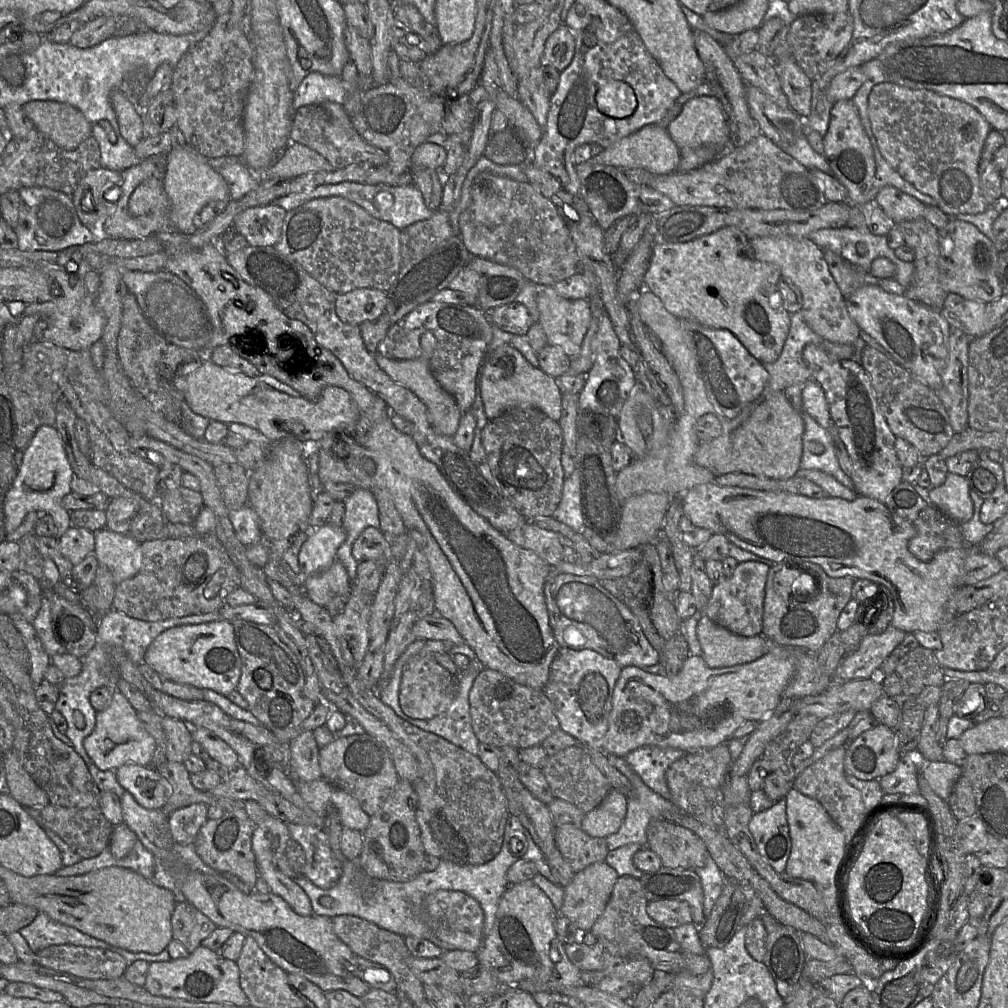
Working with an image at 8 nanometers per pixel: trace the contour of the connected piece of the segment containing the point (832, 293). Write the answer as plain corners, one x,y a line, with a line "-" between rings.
787,235
756,237
750,239
750,247
745,254
748,258
769,262
780,268
783,277
787,277
800,289
802,293
802,315
808,326
820,337
833,343
855,345
860,337
860,328
847,311
845,298
833,278
823,250
810,238
796,238

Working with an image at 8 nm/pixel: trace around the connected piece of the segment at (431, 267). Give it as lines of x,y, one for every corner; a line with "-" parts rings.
454,235
410,260
404,260
391,287
386,291
387,304
384,313
374,321
366,321
359,326
366,349
377,353
380,343
385,339
390,326
404,318
417,306
424,304
443,289
449,288
451,281
472,259
461,238

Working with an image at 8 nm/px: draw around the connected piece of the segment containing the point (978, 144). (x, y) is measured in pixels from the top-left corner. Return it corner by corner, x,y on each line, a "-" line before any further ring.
890,81
873,87
868,98
868,115
879,149
889,164
917,190
932,197
947,215
977,214
989,204
979,181
979,163
991,125
970,104
926,89
912,89

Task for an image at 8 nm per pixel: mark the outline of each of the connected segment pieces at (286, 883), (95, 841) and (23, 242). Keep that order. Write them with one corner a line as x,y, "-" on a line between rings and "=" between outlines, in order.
257,862
258,877
263,878
270,892
282,897
301,916
313,914
311,901
296,881
278,870
271,862
=
49,803
42,808
26,807
26,811
43,829
56,833
83,859
96,857
109,846
114,826
104,816
100,806
79,809
=
22,187
18,191
20,204
18,222
14,228
17,249
22,251
57,251
94,241
76,213
71,196
48,187

